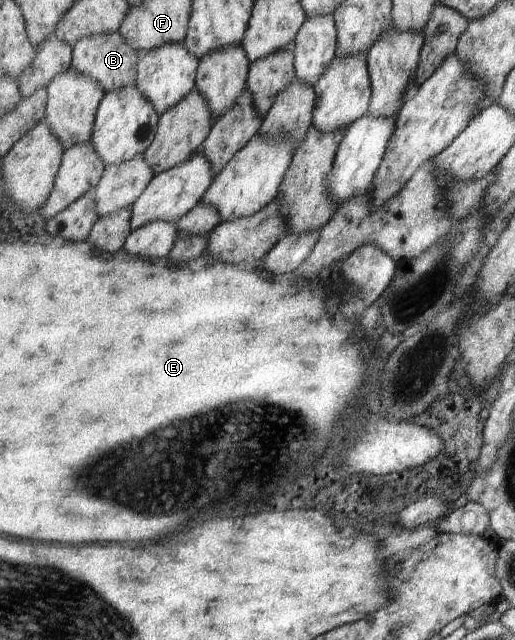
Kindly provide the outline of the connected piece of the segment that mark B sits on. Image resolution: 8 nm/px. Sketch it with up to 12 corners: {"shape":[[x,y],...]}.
{"shape":[[120,32],[73,47],[73,69],[104,94],[137,81],[139,52]]}

